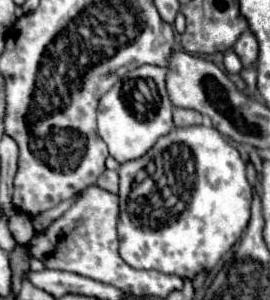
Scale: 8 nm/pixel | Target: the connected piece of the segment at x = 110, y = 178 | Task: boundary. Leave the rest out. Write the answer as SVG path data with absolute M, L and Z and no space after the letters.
M105 171L99 177L97 185L103 187L103 189L107 189L107 191L111 191L111 193L117 193L119 191L119 175L117 175L117 171Z

